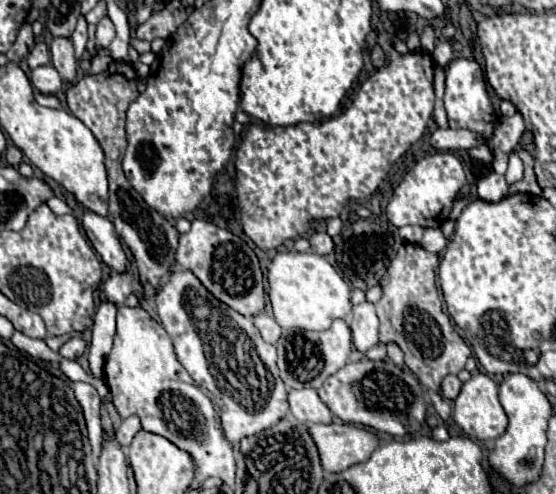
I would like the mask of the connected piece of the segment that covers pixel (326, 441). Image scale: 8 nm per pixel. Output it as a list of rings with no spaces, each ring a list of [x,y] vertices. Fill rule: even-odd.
[[[335,420],[333,424],[309,424],[309,434],[319,450],[319,460],[327,472],[343,472],[357,462],[365,462],[377,448],[377,438],[353,424]]]

